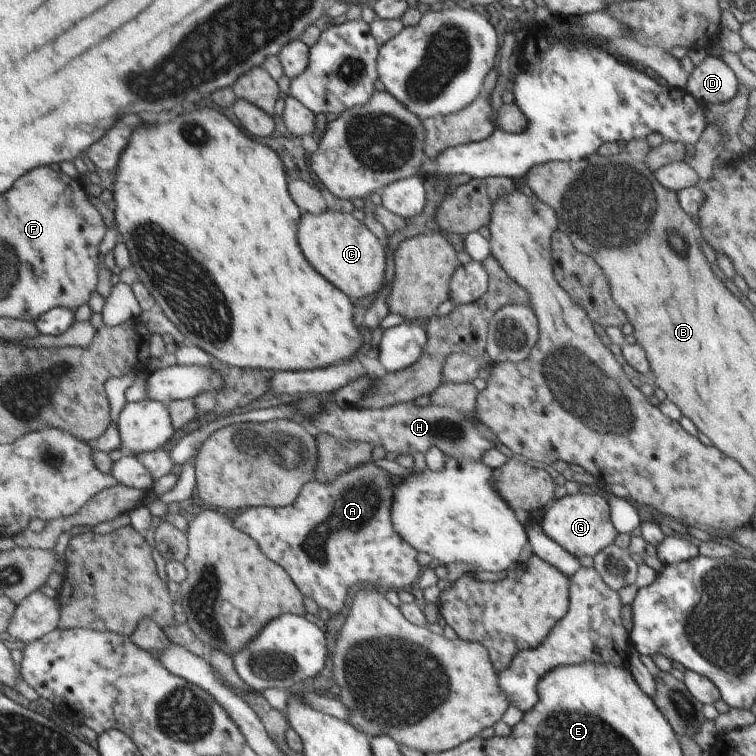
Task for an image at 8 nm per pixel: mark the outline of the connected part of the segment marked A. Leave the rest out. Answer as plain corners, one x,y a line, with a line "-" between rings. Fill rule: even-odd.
376,459
368,460
328,484
313,479
304,484
293,504
286,507
245,507
233,520
234,528
248,534
258,544
260,551
278,564
292,578
303,597
310,598
330,614
347,610
354,590
360,586
374,586
381,591
398,591
410,586
424,568
417,561
418,550
412,548
392,524
394,486
391,475
376,466

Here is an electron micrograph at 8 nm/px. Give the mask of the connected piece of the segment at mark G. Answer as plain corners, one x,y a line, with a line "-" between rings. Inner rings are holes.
580,492
572,496
566,495
554,500
547,509
542,518
542,530
566,552
578,558
582,556
594,558
600,550
613,544
618,535
610,520
608,500
602,494

